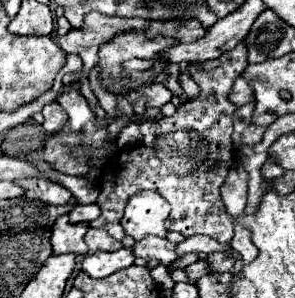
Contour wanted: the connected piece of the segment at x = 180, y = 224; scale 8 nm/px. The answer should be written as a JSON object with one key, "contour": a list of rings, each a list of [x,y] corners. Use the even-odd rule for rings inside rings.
{"contour":[[[239,42],[233,50],[223,52],[215,60],[203,62],[199,66],[189,66],[189,72],[199,86],[197,98],[179,106],[171,118],[159,120],[157,140],[153,148],[141,144],[131,150],[121,150],[103,166],[99,178],[101,194],[97,198],[101,216],[91,222],[93,228],[105,230],[113,238],[123,240],[125,232],[121,218],[127,200],[141,190],[155,190],[171,204],[167,230],[175,230],[183,236],[207,234],[219,244],[229,244],[229,240],[233,238],[233,218],[227,214],[227,210],[223,210],[225,204],[221,202],[219,188],[229,166],[235,162],[231,134],[233,114],[237,106],[229,100],[229,94],[235,78],[247,66],[249,60],[245,42]],[[213,164],[217,164],[217,168],[207,172]]]}

